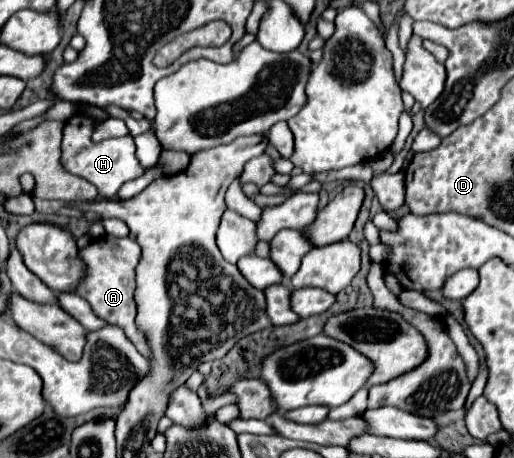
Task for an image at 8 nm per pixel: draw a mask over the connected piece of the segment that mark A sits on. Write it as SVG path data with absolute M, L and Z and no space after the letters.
M104 235L100 239L94 239L90 245L80 249L80 259L86 265L86 275L80 281L80 287L76 287L76 293L86 299L92 307L92 313L106 323L118 325L126 331L126 336L138 347L140 353L146 357L152 357L152 351L148 347L146 335L136 327L136 301L134 301L134 289L136 289L136 265L140 261L140 245L132 237L114 237Z

